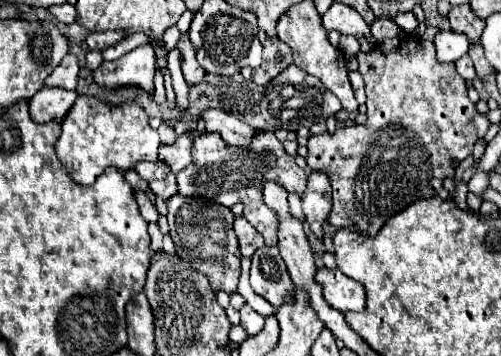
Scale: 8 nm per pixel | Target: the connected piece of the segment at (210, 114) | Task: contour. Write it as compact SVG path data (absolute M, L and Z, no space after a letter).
M207 108L201 114L201 118L205 120L205 130L219 132L227 144L245 146L245 148L251 144L251 136L255 130L249 124L245 124L243 120L239 120L237 116L231 116L217 108Z

